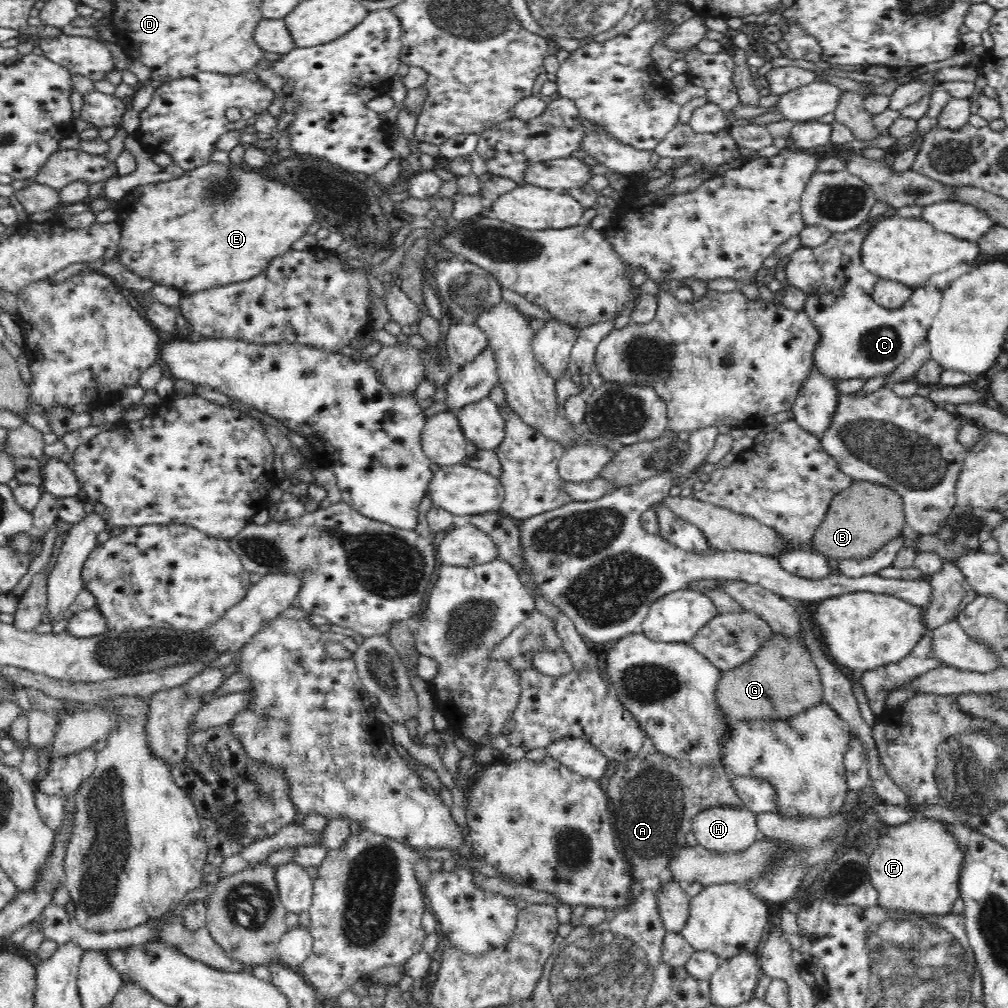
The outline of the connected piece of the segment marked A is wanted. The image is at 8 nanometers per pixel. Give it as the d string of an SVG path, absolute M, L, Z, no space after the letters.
M644 733L644 744L638 756L624 764L617 763L612 770L612 778L608 778L608 811L611 814L612 829L618 845L624 846L624 858L632 865L632 880L644 882L653 876L665 876L668 872L669 860L686 846L686 834L691 831L696 814L714 808L745 808L734 789L732 780L726 775L726 769L720 764L716 766L698 766L687 760L676 760L660 754L653 745L653 740Z

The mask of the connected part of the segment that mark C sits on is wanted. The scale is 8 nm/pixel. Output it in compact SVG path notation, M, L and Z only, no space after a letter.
M961 262L944 272L933 274L924 284L913 288L911 298L898 309L887 310L874 303L872 296L863 292L857 286L844 286L844 288L834 288L830 298L825 296L816 297L811 295L806 298L806 303L802 311L812 320L816 330L819 332L820 340L814 351L814 366L824 374L824 377L841 381L853 378L874 378L881 374L892 373L910 358L910 354L920 346L920 342L927 338L928 330L932 326L932 320L938 315L941 308L941 299L944 290L951 282L965 273L971 271L971 264Z

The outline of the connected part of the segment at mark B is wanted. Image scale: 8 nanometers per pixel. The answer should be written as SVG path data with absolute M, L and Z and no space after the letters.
M854 480L854 484L832 498L824 520L811 540L811 550L827 559L870 558L884 544L902 536L905 523L903 498L887 486Z

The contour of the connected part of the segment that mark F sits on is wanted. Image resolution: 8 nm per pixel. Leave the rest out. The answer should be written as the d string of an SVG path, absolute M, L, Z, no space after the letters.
M920 817L912 818L910 821L899 825L888 826L887 831L877 840L876 847L874 848L873 853L869 856L869 875L872 885L874 885L876 890L878 890L878 904L880 907L884 907L884 909L888 910L889 912L901 910L902 912L916 913L918 915L941 915L950 913L952 906L954 906L954 902L956 902L958 897L960 897L959 880L964 858L966 858L966 851L964 851L964 849L962 849L962 847L956 843L956 838L954 838L954 835L950 833L950 829L948 829L948 827L946 827L942 821L938 821L933 818Z

